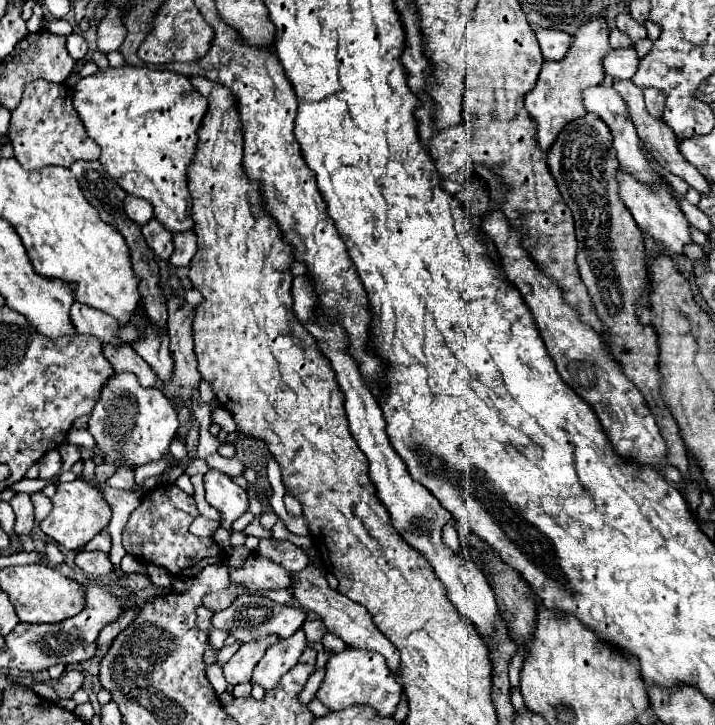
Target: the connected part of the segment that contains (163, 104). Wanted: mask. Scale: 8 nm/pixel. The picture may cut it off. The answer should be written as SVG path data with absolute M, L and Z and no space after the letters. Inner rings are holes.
M107 67L89 77L81 77L73 85L73 107L83 121L87 135L101 147L99 161L113 181L129 195L147 199L155 209L155 219L171 233L193 229L191 195L187 189L187 167L195 155L197 129L207 111L207 99L201 97L185 75L173 71L157 71L149 67Z

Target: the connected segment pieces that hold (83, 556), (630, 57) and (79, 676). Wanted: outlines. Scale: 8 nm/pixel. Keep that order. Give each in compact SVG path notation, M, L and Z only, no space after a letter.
M81 551L81 553L77 553L75 565L81 571L85 571L89 575L99 575L99 577L109 575L111 569L113 569L113 565L109 561L109 555L101 553L101 551Z
M627 47L627 49L615 49L611 51L605 59L605 73L609 73L613 79L631 79L639 67L639 57L635 47Z
M69 671L69 673L65 673L65 675L53 685L53 689L55 689L57 697L69 699L69 697L73 697L73 693L81 687L81 683L83 683L83 673L81 673L81 671Z

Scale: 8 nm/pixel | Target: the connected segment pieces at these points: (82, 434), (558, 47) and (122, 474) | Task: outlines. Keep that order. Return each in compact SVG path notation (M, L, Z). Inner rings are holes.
M80 428L78 430L71 429L67 438L71 444L81 445L91 450L95 446L95 440L93 436L88 433L88 430L85 428Z
M537 29L535 35L537 35L539 47L541 47L543 59L559 61L569 51L571 37L565 31L557 31L557 29Z
M117 469L117 473L107 483L111 487L117 487L117 489L133 489L135 487L133 469Z

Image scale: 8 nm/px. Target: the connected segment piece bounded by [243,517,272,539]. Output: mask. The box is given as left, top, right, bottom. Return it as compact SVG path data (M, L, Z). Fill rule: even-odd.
M255 517L253 522L247 525L243 532L247 535L255 536L259 539L269 538L272 535L271 530L264 529L261 526L258 517Z

